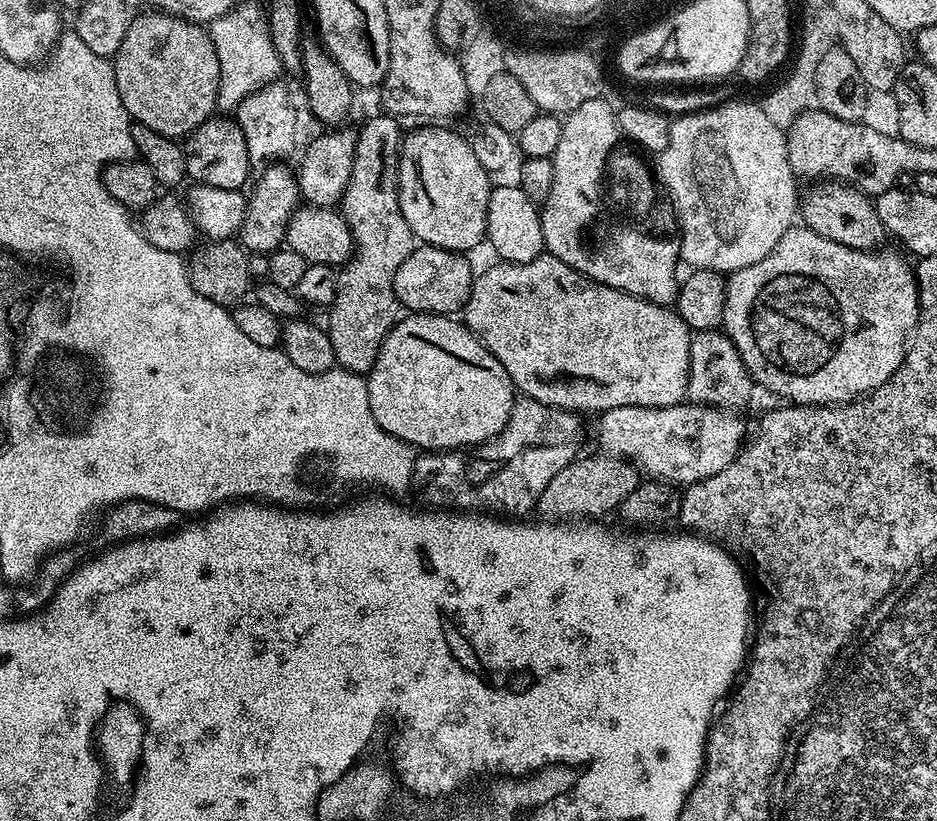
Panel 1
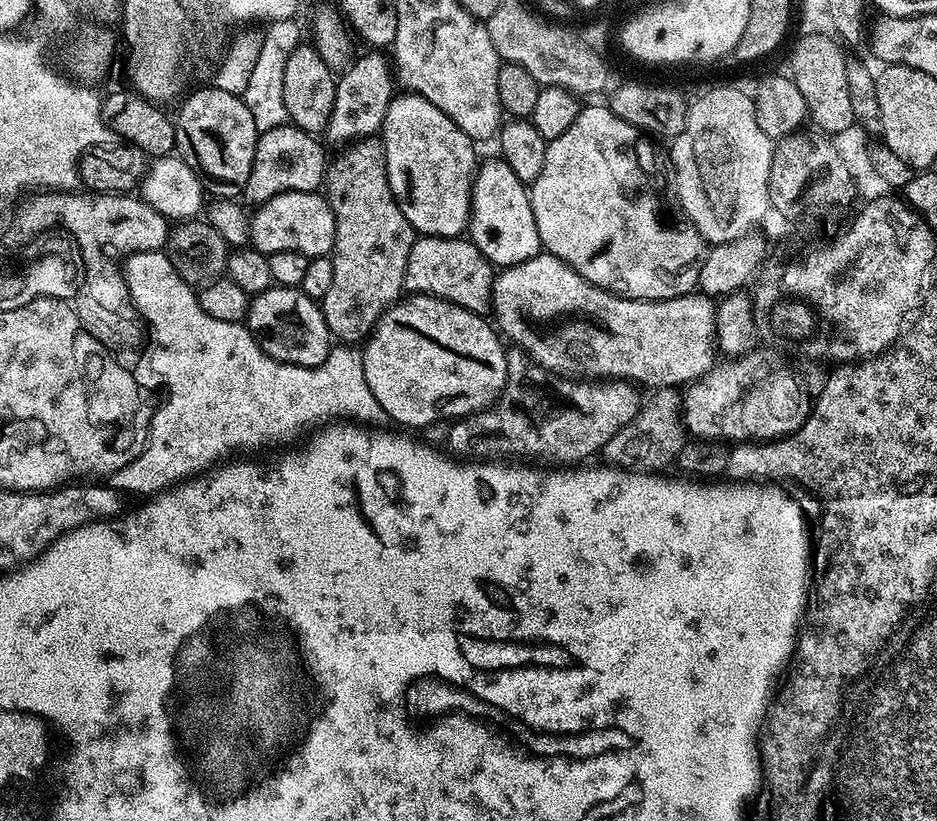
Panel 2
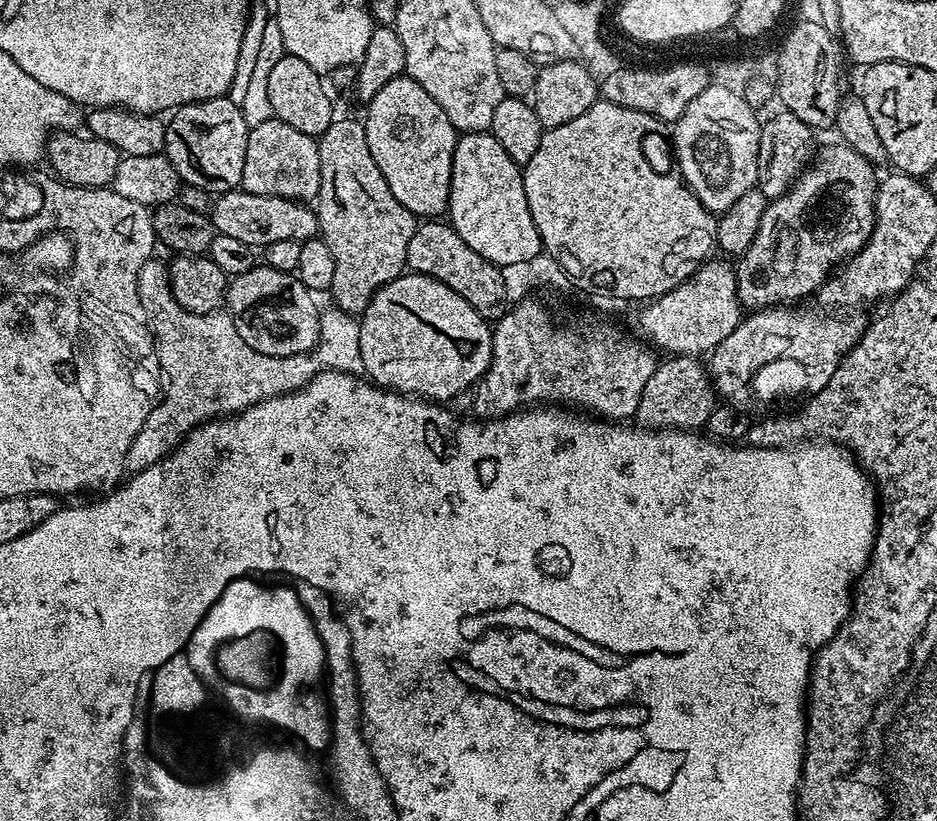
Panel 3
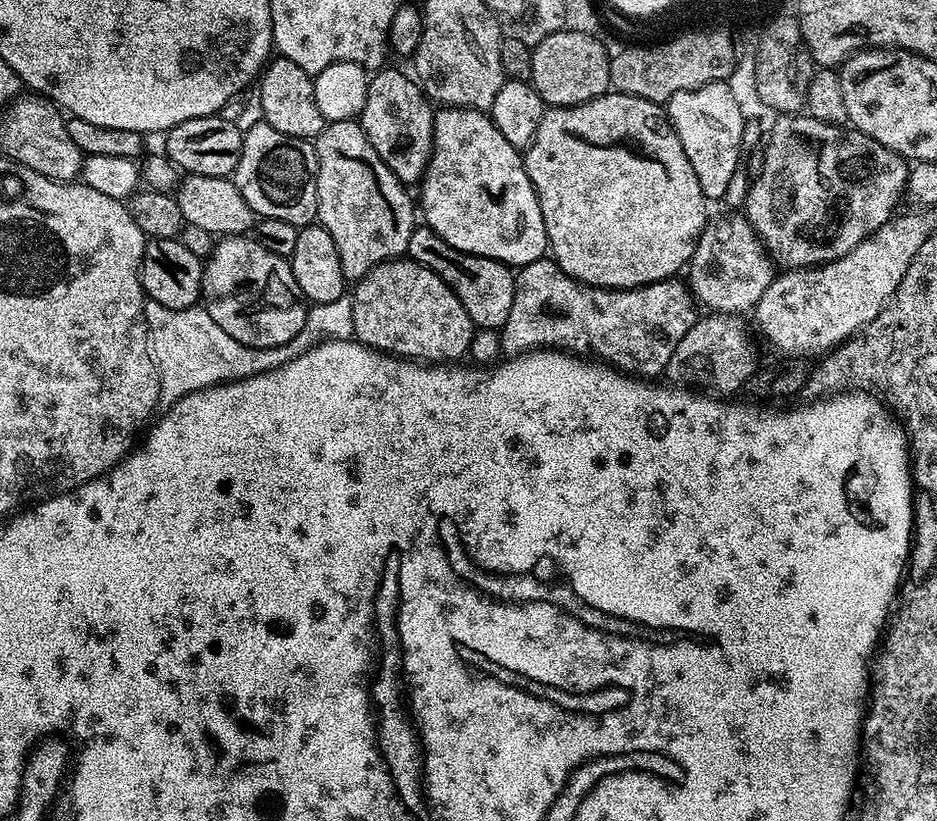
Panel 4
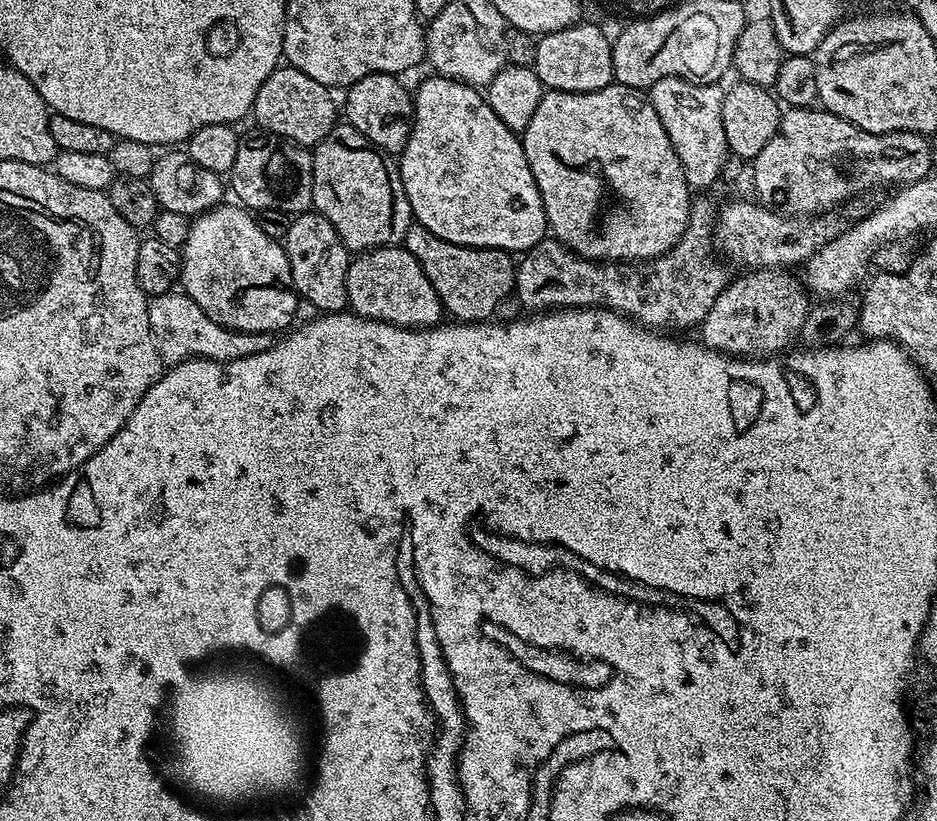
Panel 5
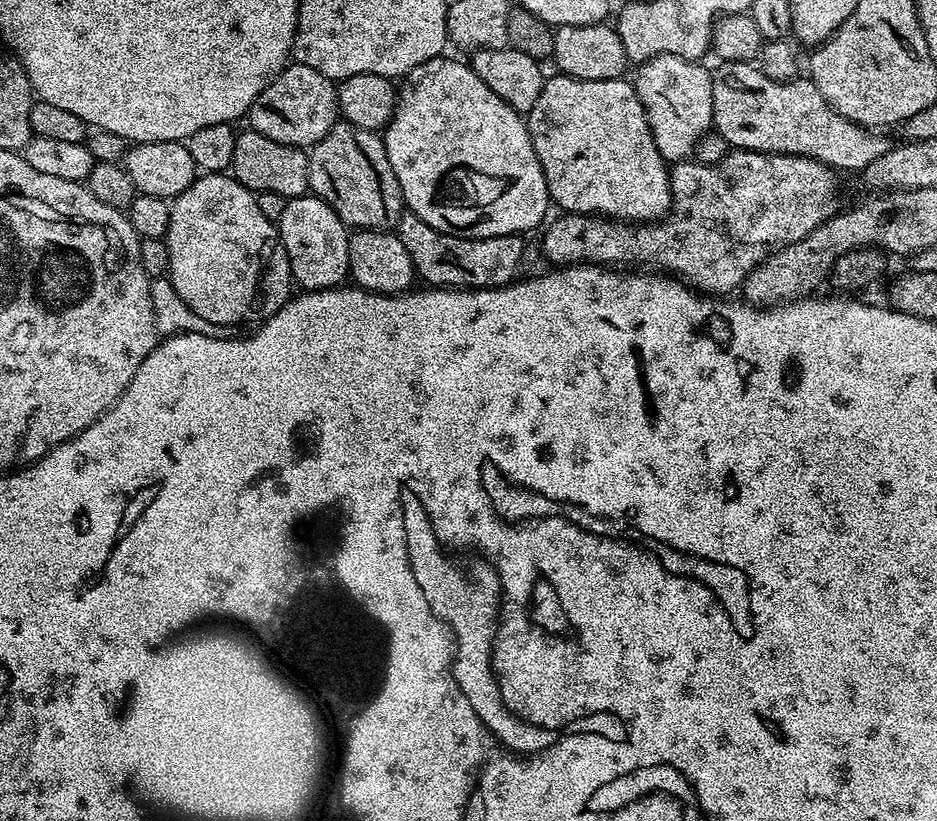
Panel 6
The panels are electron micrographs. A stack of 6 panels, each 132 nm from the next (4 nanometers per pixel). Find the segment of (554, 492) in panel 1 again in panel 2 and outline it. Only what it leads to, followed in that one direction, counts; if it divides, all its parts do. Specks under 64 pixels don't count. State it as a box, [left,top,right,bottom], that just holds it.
[602,388,686,474]

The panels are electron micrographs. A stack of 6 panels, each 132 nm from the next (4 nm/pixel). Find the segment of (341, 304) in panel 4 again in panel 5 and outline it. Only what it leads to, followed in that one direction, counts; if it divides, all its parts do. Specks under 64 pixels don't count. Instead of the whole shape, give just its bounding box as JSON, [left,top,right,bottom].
[151,290,274,364]

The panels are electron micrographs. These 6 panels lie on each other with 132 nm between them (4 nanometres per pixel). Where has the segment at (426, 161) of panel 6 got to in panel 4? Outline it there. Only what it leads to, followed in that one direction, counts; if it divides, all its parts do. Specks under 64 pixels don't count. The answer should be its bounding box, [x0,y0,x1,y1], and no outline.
[418,106,549,266]

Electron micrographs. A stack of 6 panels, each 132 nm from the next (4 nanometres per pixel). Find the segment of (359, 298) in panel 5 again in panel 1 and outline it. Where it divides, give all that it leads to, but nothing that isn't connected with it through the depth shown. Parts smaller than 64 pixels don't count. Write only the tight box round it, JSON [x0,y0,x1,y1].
[366,312,514,452]

